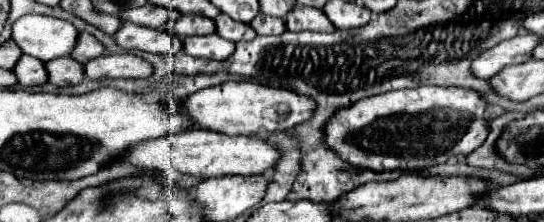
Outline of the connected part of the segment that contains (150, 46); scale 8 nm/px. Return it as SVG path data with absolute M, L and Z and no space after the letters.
M122 23L122 27L114 35L114 41L122 49L138 49L158 55L172 55L182 49L182 41L176 35L168 33L168 29L160 31L134 23Z

